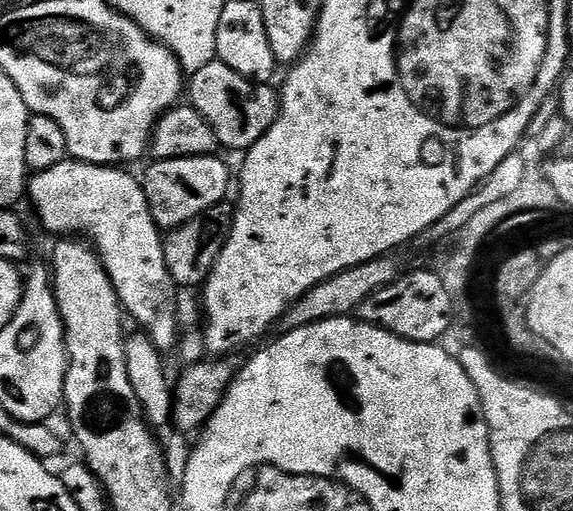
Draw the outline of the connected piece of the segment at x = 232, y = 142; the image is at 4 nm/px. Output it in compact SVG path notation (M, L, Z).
M215 59L188 77L188 101L216 131L219 146L245 151L255 145L276 123L280 112L280 97L266 83L249 81L244 75L232 71L223 61Z

